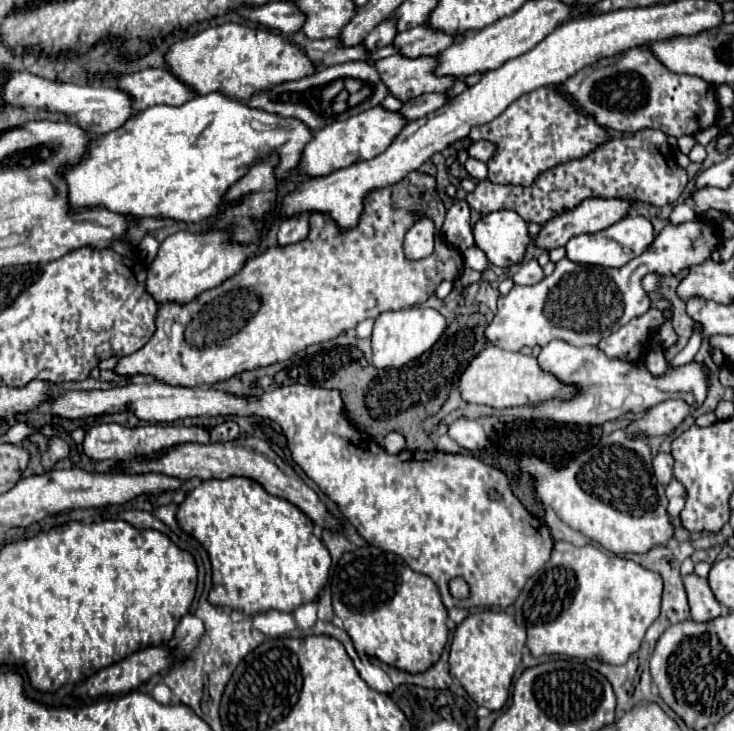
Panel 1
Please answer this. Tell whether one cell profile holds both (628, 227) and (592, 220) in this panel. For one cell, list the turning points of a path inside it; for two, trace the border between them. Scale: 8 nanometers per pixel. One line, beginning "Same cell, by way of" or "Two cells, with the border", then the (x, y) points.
Two cells, with the border (565, 247), (573, 236), (599, 232), (599, 230), (604, 230), (628, 216)

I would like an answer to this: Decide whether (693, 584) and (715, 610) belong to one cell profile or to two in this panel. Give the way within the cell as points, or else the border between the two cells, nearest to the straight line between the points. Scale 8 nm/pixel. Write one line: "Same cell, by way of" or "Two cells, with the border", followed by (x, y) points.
Same cell, by way of (706, 593)

